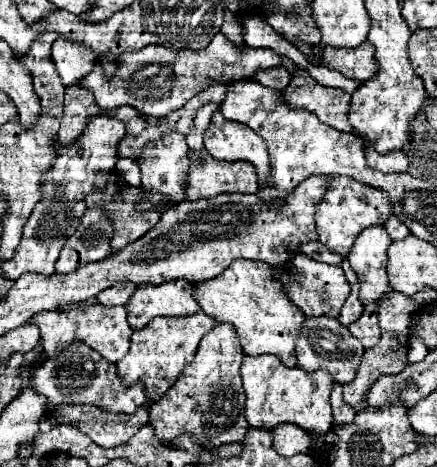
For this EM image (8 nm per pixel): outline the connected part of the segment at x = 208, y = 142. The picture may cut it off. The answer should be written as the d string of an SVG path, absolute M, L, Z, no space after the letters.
M220 111L214 113L210 122L210 126L204 130L204 148L218 160L248 160L256 166L258 170L258 178L260 178L260 186L268 186L268 154L266 154L266 146L264 140L254 134L246 124L240 122L232 122L226 120Z

